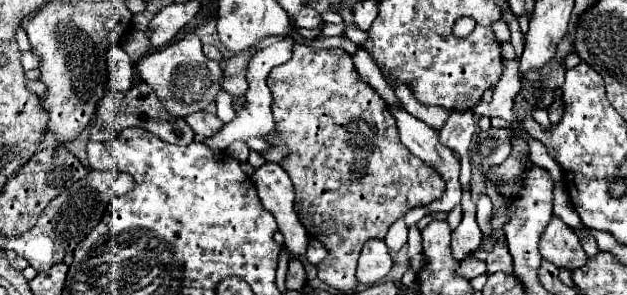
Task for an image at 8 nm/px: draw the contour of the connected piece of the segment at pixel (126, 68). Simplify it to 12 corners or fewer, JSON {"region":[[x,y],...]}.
{"region":[[120,45],[107,52],[107,90],[132,85],[132,61]]}

